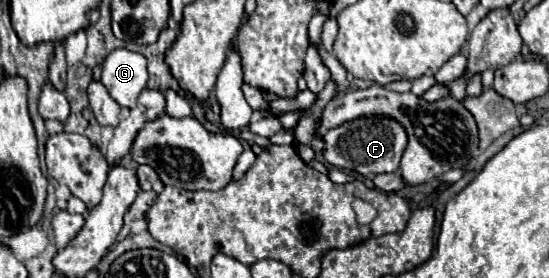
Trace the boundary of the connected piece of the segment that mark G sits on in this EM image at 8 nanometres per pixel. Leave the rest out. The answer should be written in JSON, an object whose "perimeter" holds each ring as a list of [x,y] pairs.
{"perimeter":[[[128,49],[112,51],[102,63],[100,81],[120,107],[134,109],[136,97],[140,95],[148,81],[144,55],[132,53]]]}

